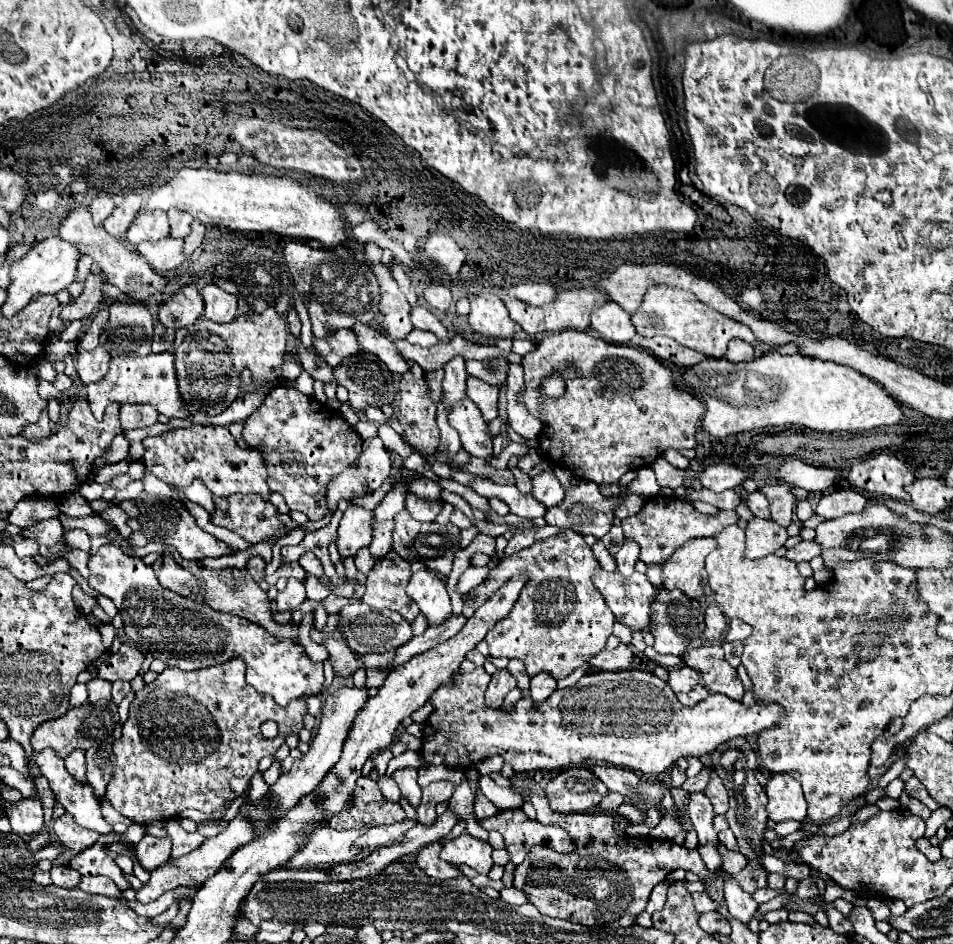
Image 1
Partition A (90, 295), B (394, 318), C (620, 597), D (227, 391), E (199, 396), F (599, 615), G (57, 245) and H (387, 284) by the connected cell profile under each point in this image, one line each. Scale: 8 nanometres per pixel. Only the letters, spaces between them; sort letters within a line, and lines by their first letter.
A
B H
C
D E
F
G

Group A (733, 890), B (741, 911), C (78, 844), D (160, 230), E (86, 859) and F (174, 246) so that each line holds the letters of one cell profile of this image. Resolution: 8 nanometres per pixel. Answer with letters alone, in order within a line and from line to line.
A B
C
D
E
F

